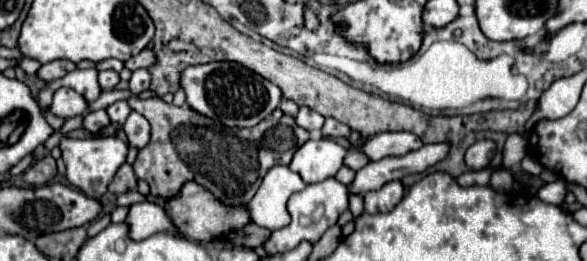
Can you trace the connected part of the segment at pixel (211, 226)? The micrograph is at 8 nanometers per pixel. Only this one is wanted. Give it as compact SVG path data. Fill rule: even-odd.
M189 181L181 187L179 197L167 201L165 211L171 215L173 223L179 227L179 231L193 241L213 241L213 239L219 241L223 233L237 231L245 223L249 223L249 213L245 207L225 207L209 191L205 191L201 185L197 185L193 181Z

